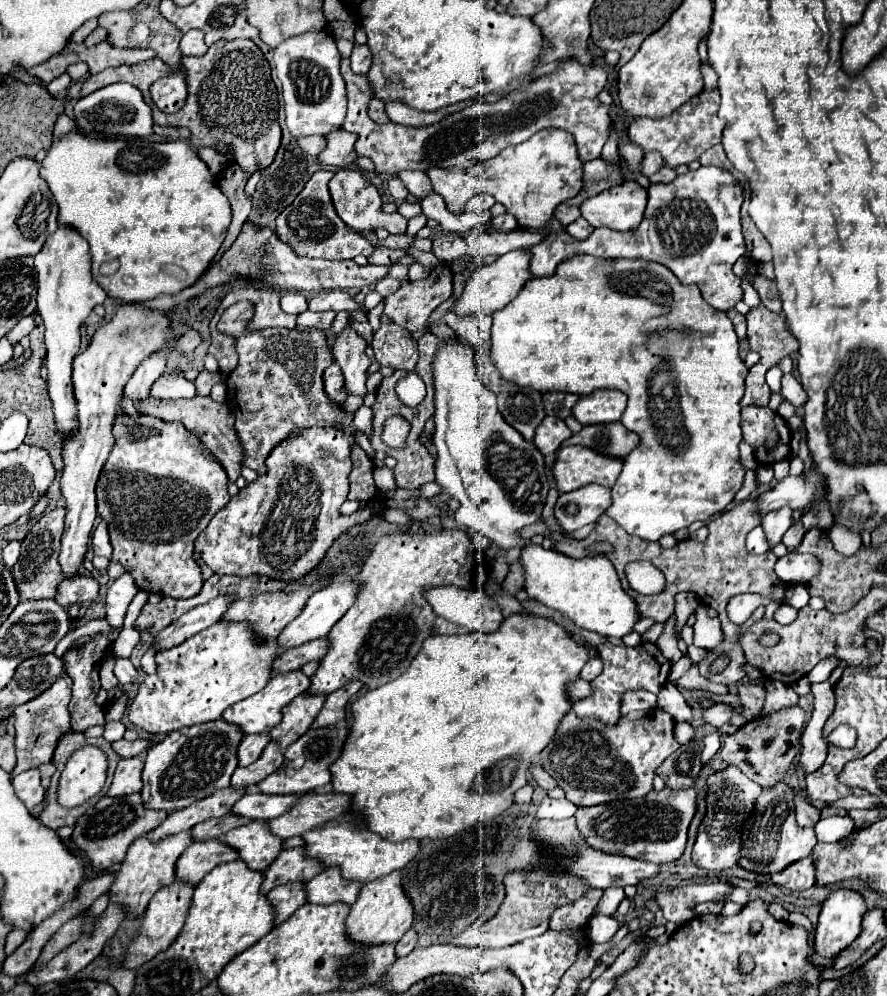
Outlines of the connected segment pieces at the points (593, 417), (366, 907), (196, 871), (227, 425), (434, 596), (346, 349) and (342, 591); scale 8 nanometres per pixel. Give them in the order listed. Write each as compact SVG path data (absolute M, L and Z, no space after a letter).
M594 390L588 396L582 396L574 406L572 414L580 424L602 424L602 422L616 422L620 420L626 408L628 396L618 390Z
M394 870L392 874L372 880L362 886L358 900L352 904L350 914L346 918L346 932L352 940L362 944L384 944L398 942L404 932L408 932L414 924L414 906L406 892L402 892L402 872Z
M194 840L176 864L176 876L190 884L198 884L214 866L236 858L238 852L222 844L222 840Z
M210 396L196 397L193 399L175 399L175 400L158 400L158 398L148 398L144 400L138 410L142 414L150 414L156 418L162 418L166 422L178 420L186 426L186 430L190 430L194 436L200 438L200 442L212 452L212 456L216 456L216 460L222 464L222 468L226 470L230 480L236 480L240 476L240 464L242 464L242 448L234 430L234 414L230 412L230 408L226 404L216 403Z
M438 586L424 588L424 596L438 616L470 632L494 632L504 620L498 604L478 590Z
M346 328L342 336L334 340L332 352L334 360L340 364L344 372L344 390L346 394L366 394L366 370L370 366L370 360L366 356L366 342L362 336L358 336L352 328Z
M346 578L344 582L332 582L326 588L314 592L310 596L310 600L306 602L306 608L302 610L302 614L294 622L290 622L276 640L286 650L286 648L294 648L294 646L300 646L304 642L310 642L310 640L326 636L330 632L332 624L350 608L350 604L354 604L354 596L356 594L358 594L358 584L354 584L352 578Z

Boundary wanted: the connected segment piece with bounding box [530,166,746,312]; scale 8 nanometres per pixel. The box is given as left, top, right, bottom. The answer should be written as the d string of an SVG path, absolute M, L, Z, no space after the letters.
M702 166L676 176L670 184L650 184L648 206L642 224L634 232L614 232L596 228L586 240L576 240L566 232L548 234L546 242L532 246L530 272L534 278L554 274L556 266L576 254L598 258L642 258L660 262L670 268L682 284L698 284L704 300L718 308L730 310L742 300L740 278L732 272L732 264L746 252L746 242L740 226L742 186L734 176L716 166Z

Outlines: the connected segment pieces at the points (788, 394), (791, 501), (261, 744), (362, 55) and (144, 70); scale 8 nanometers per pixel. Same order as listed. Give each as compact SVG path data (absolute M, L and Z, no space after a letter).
M784 374L782 376L782 398L792 402L798 410L806 402L806 392L804 392L802 384L792 374Z
M812 472L808 478L802 476L786 476L778 486L766 490L756 498L756 504L760 508L760 518L766 516L766 512L772 512L774 508L792 508L792 510L808 510L812 500L822 500L822 478Z
M268 734L262 736L244 736L238 748L238 764L240 766L248 766L252 764L256 758L260 758L262 750L266 748L266 744L270 742Z
M366 44L364 46L354 46L350 60L352 60L352 70L356 74L366 74L372 66L372 52Z
M154 58L154 60L146 60L142 64L132 64L132 66L118 66L118 68L106 68L104 72L98 72L98 74L92 74L88 76L84 82L82 82L82 90L80 90L80 96L86 96L98 88L104 88L108 84L114 84L114 82L128 82L136 88L142 90L144 94L144 100L148 106L154 106L152 98L150 98L150 84L162 76L168 74L168 68L166 64L160 60L160 58Z

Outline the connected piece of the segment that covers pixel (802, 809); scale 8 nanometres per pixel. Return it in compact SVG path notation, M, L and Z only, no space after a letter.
M796 793L794 797L794 807L796 808L796 812L798 812L798 818L796 818L798 824L800 824L800 826L810 826L810 828L814 828L814 824L816 824L818 818L820 818L820 810L814 808L812 804L804 802L804 797L798 793Z

